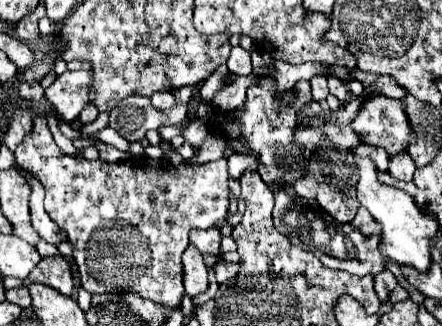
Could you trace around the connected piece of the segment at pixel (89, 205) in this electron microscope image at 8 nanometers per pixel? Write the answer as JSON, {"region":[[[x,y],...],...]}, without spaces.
{"region":[[[36,117],[32,129],[16,147],[16,163],[30,171],[46,189],[46,213],[66,231],[74,247],[80,283],[90,293],[124,293],[134,291],[168,309],[182,301],[182,253],[188,247],[190,229],[214,227],[228,213],[228,165],[226,159],[202,165],[172,165],[166,159],[130,157],[120,163],[88,161],[80,155],[66,155],[54,143],[46,117]]]}

